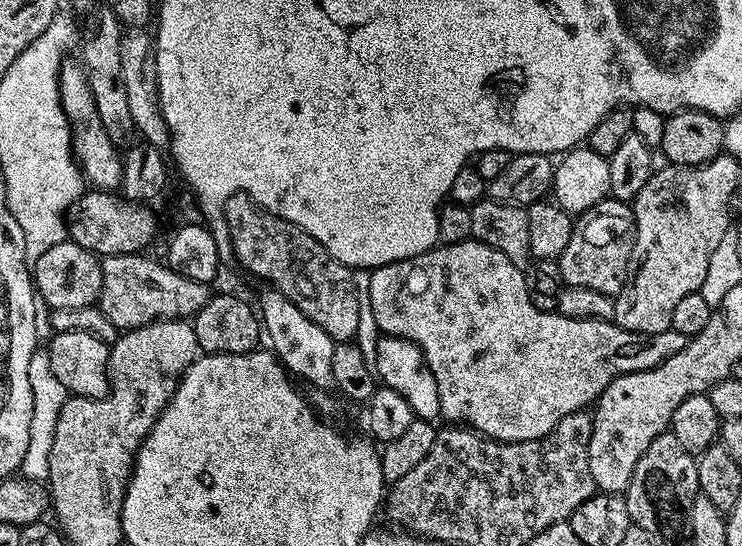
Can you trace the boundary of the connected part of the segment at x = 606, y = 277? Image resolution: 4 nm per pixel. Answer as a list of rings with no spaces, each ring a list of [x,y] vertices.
[[[602,198],[592,205],[591,212],[585,212],[575,221],[570,242],[562,250],[559,258],[560,273],[567,286],[586,286],[588,290],[598,290],[598,294],[619,297],[620,291],[628,283],[628,269],[632,263],[632,251],[636,241],[636,217],[632,215],[631,203],[611,198]]]

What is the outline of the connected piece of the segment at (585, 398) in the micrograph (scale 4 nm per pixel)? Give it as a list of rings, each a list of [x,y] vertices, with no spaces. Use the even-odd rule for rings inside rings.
[[[463,240],[457,244],[440,244],[428,252],[418,254],[414,258],[399,260],[393,264],[387,264],[381,268],[371,269],[370,278],[370,307],[374,314],[374,322],[379,331],[385,336],[397,336],[403,340],[414,342],[419,346],[424,356],[424,365],[434,374],[434,382],[438,382],[438,402],[440,403],[440,415],[445,421],[459,422],[461,425],[474,428],[491,440],[505,440],[505,442],[522,442],[523,440],[537,440],[554,426],[562,418],[566,418],[575,412],[583,412],[589,406],[595,405],[600,395],[614,382],[614,378],[645,372],[651,368],[659,368],[666,358],[674,358],[678,350],[688,345],[689,337],[678,334],[673,328],[662,330],[658,334],[638,334],[634,330],[619,328],[612,320],[583,320],[582,318],[570,318],[561,312],[543,312],[530,302],[530,294],[526,294],[526,278],[523,271],[506,254],[486,246],[480,240]]]

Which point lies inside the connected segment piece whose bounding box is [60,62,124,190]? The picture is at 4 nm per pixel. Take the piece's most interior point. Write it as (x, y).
(91, 147)

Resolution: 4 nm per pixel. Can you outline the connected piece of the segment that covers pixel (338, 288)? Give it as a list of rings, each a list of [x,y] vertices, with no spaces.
[[[244,192],[226,198],[222,221],[229,226],[237,265],[241,264],[250,275],[265,280],[265,285],[285,295],[335,342],[355,341],[359,306],[353,269],[349,265],[338,262],[306,230],[255,204]]]

